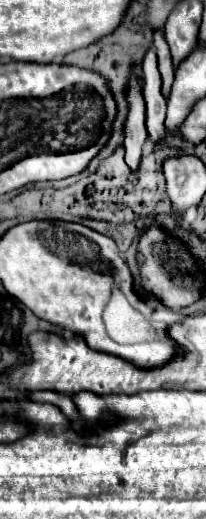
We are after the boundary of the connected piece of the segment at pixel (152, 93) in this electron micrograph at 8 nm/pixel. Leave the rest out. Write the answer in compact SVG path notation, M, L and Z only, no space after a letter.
M150 50L144 58L144 86L142 96L146 102L146 128L150 142L162 142L166 136L164 120L166 120L166 100L160 94L160 72L156 66L156 52Z

